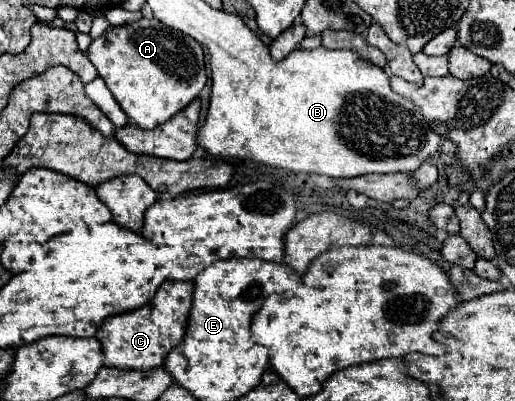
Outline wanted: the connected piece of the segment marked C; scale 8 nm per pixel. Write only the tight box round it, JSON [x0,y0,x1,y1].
[97,280,193,370]

